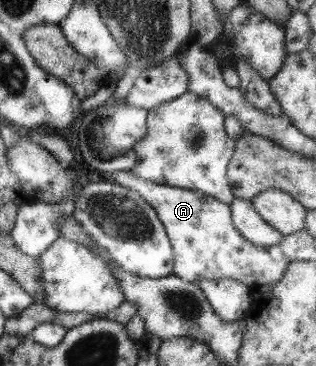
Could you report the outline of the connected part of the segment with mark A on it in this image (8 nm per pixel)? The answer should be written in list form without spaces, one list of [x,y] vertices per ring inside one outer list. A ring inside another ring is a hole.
[[[131,171],[112,172],[109,181],[135,191],[155,211],[164,226],[164,231],[172,248],[172,274],[185,280],[185,282],[197,282],[201,279],[232,279],[245,284],[245,287],[249,289],[262,292],[265,296],[268,296],[271,288],[281,280],[285,267],[290,263],[286,255],[279,250],[278,245],[259,247],[247,242],[232,225],[230,208],[199,191],[147,182],[134,177]]]

